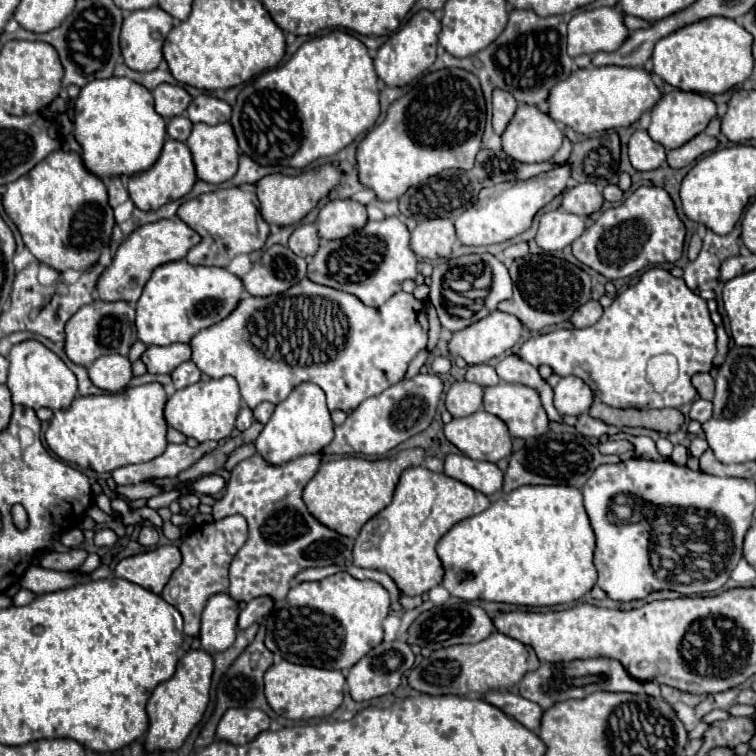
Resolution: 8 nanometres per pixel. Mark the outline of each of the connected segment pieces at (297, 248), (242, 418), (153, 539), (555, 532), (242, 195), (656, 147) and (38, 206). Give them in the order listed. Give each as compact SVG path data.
M302 224L302 226L298 226L298 228L292 232L290 240L288 240L288 248L290 248L294 254L302 256L302 258L314 256L318 244L320 244L320 236L318 236L318 232L316 232L316 224Z
M244 406L238 414L238 420L236 420L236 428L238 430L246 430L250 424L254 422L254 416L252 416L252 410L248 406Z
M144 526L144 528L140 530L138 542L140 542L142 546L156 546L156 542L158 542L158 530L156 530L154 526Z
M520 486L508 494L502 494L496 502L492 502L492 506L480 514L474 514L474 516L468 516L464 520L460 520L456 526L452 526L438 542L436 546L436 552L442 560L442 566L444 566L444 580L442 580L442 586L452 594L452 596L458 596L466 602L472 602L472 600L490 600L490 602L508 602L508 604L518 604L518 606L556 606L556 604L566 604L566 602L574 602L578 598L582 598L586 592L592 590L592 586L596 584L596 568L594 568L594 562L592 562L592 554L594 554L594 544L596 544L596 538L594 538L594 532L592 532L592 526L590 526L590 520L588 520L588 514L584 510L584 504L582 504L582 492L578 488L572 488L572 486Z
M240 188L214 190L208 194L200 194L188 202L184 202L176 216L186 222L192 230L200 234L200 244L188 250L186 262L200 266L226 266L232 258L240 254L256 252L264 246L268 238L268 224L262 220L258 212L258 200L254 192L242 192Z
M636 130L628 144L628 156L636 170L656 170L666 160L666 150L644 130Z
M54 150L52 154L48 154L28 174L20 176L18 180L14 180L6 186L6 192L2 196L2 204L4 204L4 210L10 216L10 220L20 230L26 248L42 264L48 264L58 272L64 272L68 268L72 268L72 270L90 268L100 258L102 248L110 240L112 228L116 224L112 208L108 204L108 192L106 192L104 182L96 174L86 170L82 156L78 152Z

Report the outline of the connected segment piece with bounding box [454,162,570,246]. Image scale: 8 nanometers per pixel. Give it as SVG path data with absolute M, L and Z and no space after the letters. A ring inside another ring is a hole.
M562 162L556 168L524 182L502 182L490 188L482 188L478 194L478 202L454 220L458 240L466 246L488 246L496 242L506 242L522 234L530 228L534 214L567 187L568 178L570 164Z

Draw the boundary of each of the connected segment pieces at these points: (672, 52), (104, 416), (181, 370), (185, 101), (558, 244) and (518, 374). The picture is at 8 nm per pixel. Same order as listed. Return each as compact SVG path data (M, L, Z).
M722 16L698 20L696 24L688 24L656 42L652 54L654 72L678 90L722 94L732 86L748 80L748 76L752 74L752 40L752 34L734 20Z
M162 384L130 386L118 394L78 396L70 408L56 410L44 438L54 454L62 460L92 468L96 472L112 472L120 466L154 460L166 448L164 404L168 396Z
M182 362L182 364L170 374L170 378L172 378L172 384L174 384L176 390L178 390L178 388L186 388L186 386L196 384L196 382L200 380L200 370L198 370L192 362Z
M160 84L152 94L156 102L156 112L164 118L184 114L188 104L192 102L192 96L178 84Z
M552 210L542 214L540 226L536 232L536 244L546 250L562 250L570 246L584 232L584 220L576 214L568 214L564 210Z
M508 354L496 364L496 372L506 382L524 384L524 386L534 388L540 394L540 400L542 400L542 406L544 406L548 418L554 422L562 422L562 416L554 408L552 387L546 384L546 380L538 374L538 370L532 364L522 360L518 354Z

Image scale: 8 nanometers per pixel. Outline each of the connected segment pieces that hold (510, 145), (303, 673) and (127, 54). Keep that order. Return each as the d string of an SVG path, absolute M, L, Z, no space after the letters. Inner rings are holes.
M520 104L502 134L502 150L516 162L546 162L562 140L562 130L546 112Z
M282 660L274 664L264 674L264 694L270 708L290 720L308 720L308 718L322 718L330 716L342 704L342 688L344 688L344 674L340 670L322 670L314 666L298 666L292 662Z
M160 6L136 10L124 18L120 48L128 68L138 72L156 70L162 62L162 44L174 26L174 18Z

